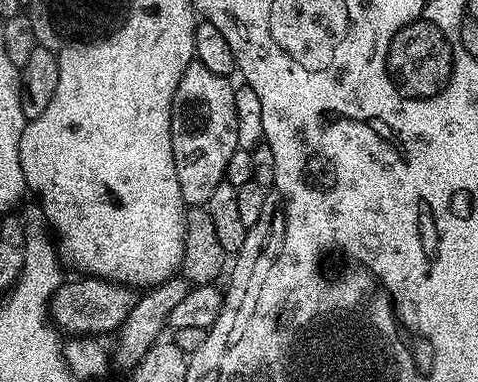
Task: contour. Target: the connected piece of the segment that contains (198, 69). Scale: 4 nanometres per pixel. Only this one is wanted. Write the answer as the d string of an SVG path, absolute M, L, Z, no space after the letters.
M197 60L180 76L174 89L170 131L172 132L172 156L176 164L176 180L180 180L180 196L187 207L206 206L219 193L218 185L223 185L228 160L238 148L236 136L236 104L234 103L235 87L230 86L231 79L224 74L217 74L204 68Z

